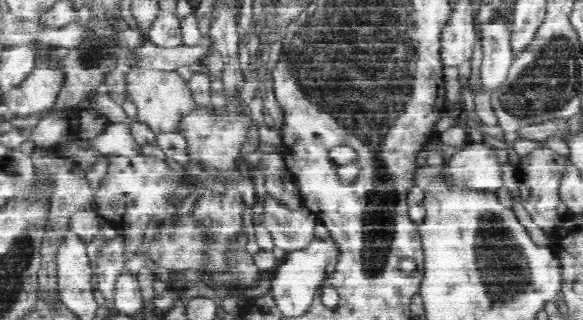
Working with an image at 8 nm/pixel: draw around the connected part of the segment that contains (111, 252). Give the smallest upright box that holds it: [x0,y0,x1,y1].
[95,233,123,304]

